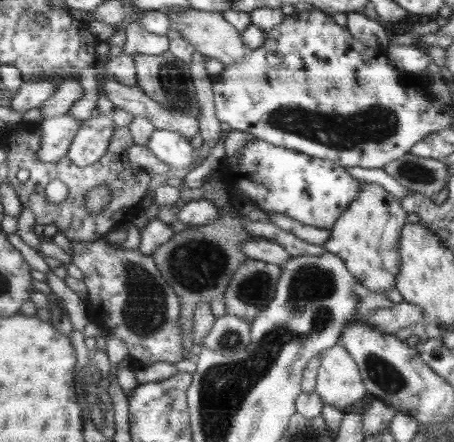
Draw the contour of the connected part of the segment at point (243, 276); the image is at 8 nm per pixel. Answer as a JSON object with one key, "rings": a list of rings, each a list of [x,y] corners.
{"rings":[[[247,258],[224,293],[226,313],[252,322],[273,299],[281,265]]]}

